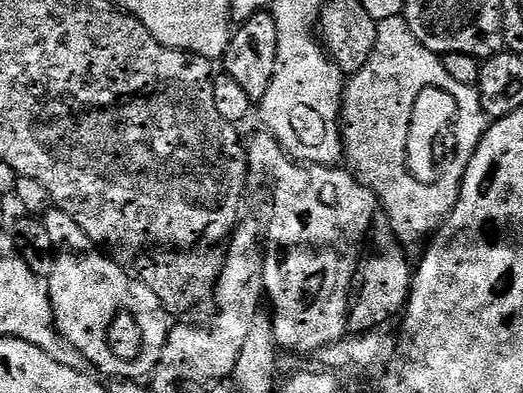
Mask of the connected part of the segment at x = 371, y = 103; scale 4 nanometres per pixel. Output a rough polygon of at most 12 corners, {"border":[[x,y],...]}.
{"border":[[402,16],[345,81],[344,160],[399,244],[458,201],[488,127]]}

